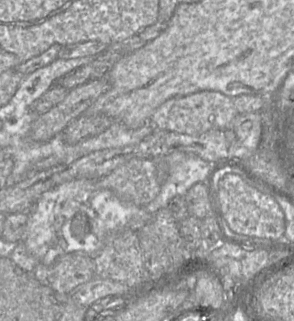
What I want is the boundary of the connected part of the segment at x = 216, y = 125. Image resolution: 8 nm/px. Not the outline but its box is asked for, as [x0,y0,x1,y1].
[150,90,239,135]

